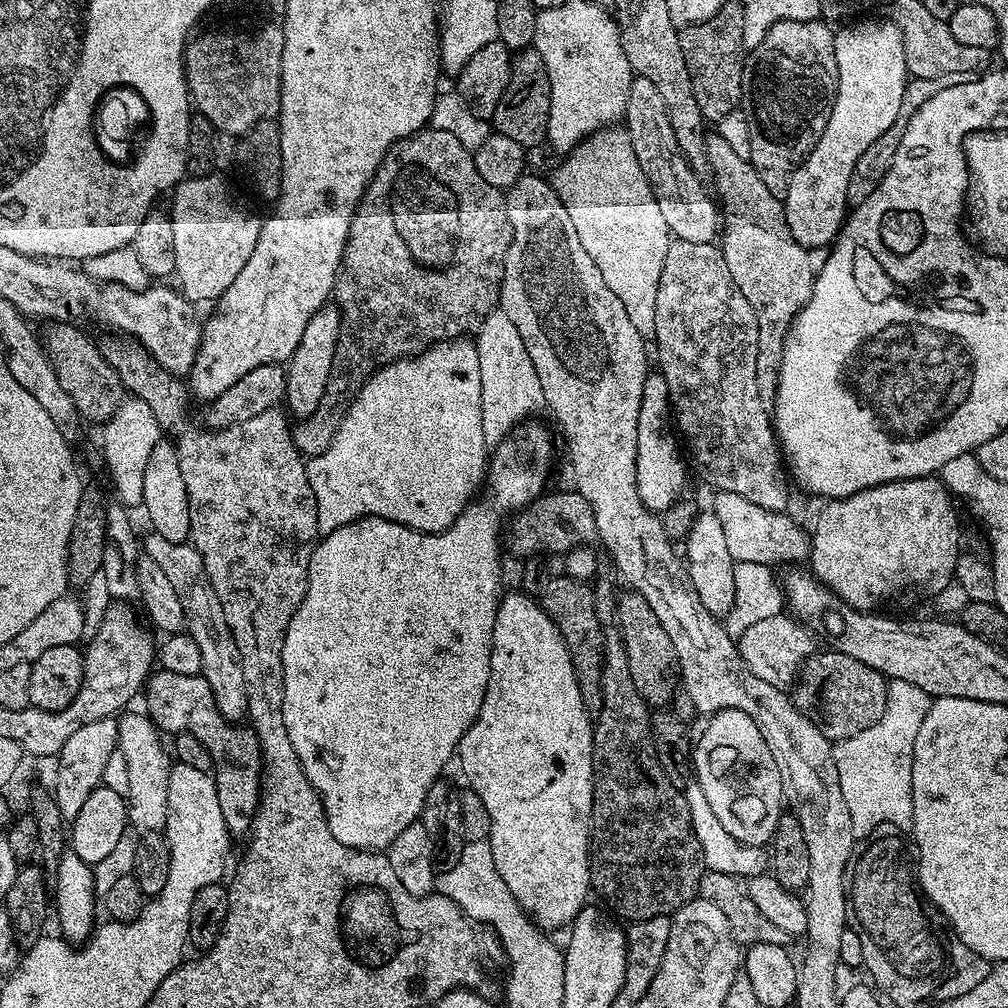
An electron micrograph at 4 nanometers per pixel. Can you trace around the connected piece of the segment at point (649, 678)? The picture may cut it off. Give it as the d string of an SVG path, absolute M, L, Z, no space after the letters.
M624 590L616 601L614 620L626 646L627 657L630 658L630 675L634 677L634 686L638 686L638 694L642 694L642 698L653 709L660 710L670 705L668 703L672 695L678 692L678 665L674 642L670 642L670 634L662 630L658 614L650 610L642 594Z

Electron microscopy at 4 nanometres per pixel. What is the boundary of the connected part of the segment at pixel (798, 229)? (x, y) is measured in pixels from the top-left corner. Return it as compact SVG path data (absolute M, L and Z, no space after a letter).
M870 18L849 23L841 27L844 29L836 32L834 52L838 62L838 90L836 101L830 110L830 122L826 122L826 130L822 130L822 138L818 138L814 150L790 178L788 192L782 198L790 234L794 234L796 241L809 250L820 248L823 244L831 245L840 235L846 213L850 208L846 198L846 190L850 186L850 174L854 174L854 166L858 158L862 158L862 150L866 150L866 146L870 146L870 142L874 142L874 138L878 138L887 128L894 126L894 118L898 118L898 109L902 102L902 90L910 79L906 54L902 46L902 34L898 26L890 18L868 19Z

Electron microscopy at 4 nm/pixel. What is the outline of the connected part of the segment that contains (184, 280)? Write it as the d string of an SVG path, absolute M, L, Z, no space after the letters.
M209 174L207 176L189 175L180 181L171 193L172 208L170 215L174 226L174 273L175 283L179 291L183 292L187 300L199 302L209 300L215 302L238 278L242 266L246 266L250 254L254 254L254 246L258 246L258 234L260 233L261 217L256 217L238 197L232 193L232 188L223 180L220 174Z

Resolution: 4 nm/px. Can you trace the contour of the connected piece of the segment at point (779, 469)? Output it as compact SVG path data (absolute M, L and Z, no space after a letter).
M677 239L669 243L666 262L662 262L662 278L658 282L654 326L654 352L660 355L658 371L666 378L675 427L705 478L713 484L713 489L733 491L762 506L763 510L784 512L788 508L789 481L773 417L762 402L762 394L758 394L758 318L750 302L742 298L742 290L738 290L734 278L730 278L730 266L726 266L723 251L715 243Z

